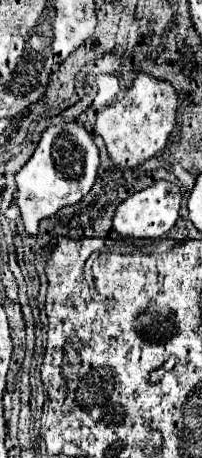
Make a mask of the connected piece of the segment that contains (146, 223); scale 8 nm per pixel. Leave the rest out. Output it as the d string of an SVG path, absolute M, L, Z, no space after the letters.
M159 181L153 187L133 193L127 197L113 215L113 231L121 237L135 237L135 239L157 239L163 237L177 221L181 207L181 193L179 187L167 181Z

